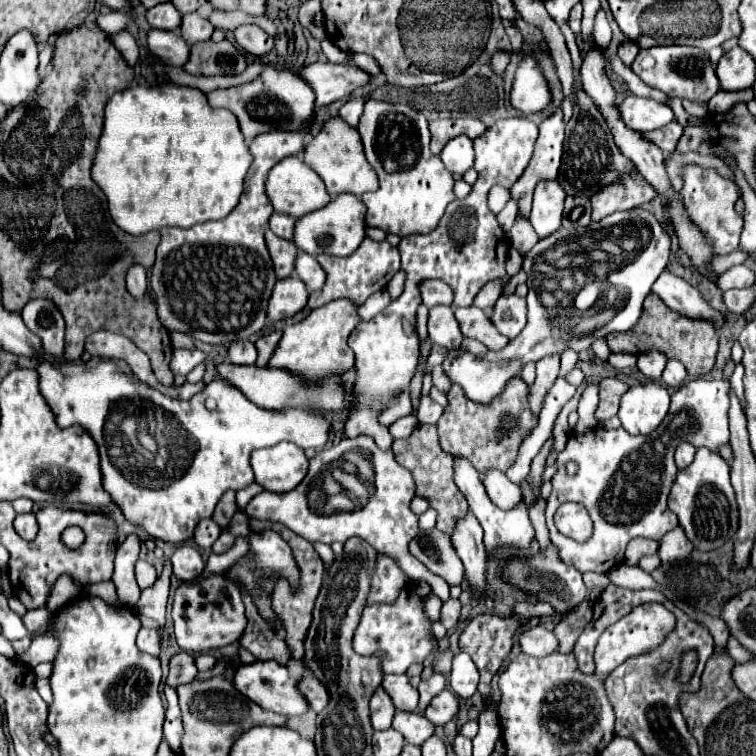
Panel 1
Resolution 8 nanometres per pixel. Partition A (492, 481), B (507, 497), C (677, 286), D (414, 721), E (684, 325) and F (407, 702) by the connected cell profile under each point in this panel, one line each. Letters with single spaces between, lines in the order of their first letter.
A B
C
D
E
F

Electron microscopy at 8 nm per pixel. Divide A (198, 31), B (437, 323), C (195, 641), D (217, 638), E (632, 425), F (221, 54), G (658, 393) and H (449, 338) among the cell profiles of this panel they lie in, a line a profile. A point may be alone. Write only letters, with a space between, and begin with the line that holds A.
A
B H
C D
E G
F

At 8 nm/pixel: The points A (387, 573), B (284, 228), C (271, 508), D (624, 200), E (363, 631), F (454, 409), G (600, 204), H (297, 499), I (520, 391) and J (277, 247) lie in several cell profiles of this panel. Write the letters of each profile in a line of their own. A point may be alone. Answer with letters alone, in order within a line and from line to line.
A
B
C H
D G
E
F I
J

